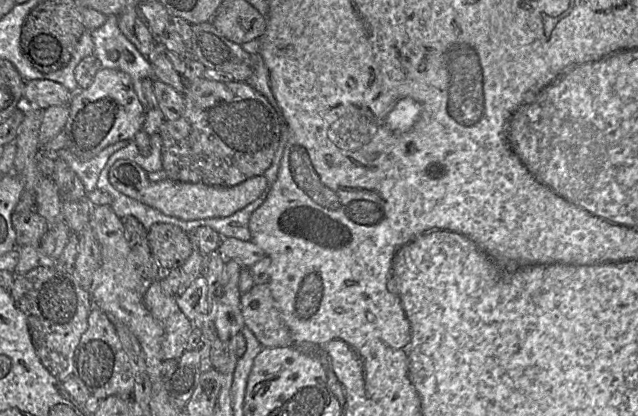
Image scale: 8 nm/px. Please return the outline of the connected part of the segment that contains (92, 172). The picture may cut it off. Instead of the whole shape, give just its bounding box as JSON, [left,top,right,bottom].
[56,141,131,192]

